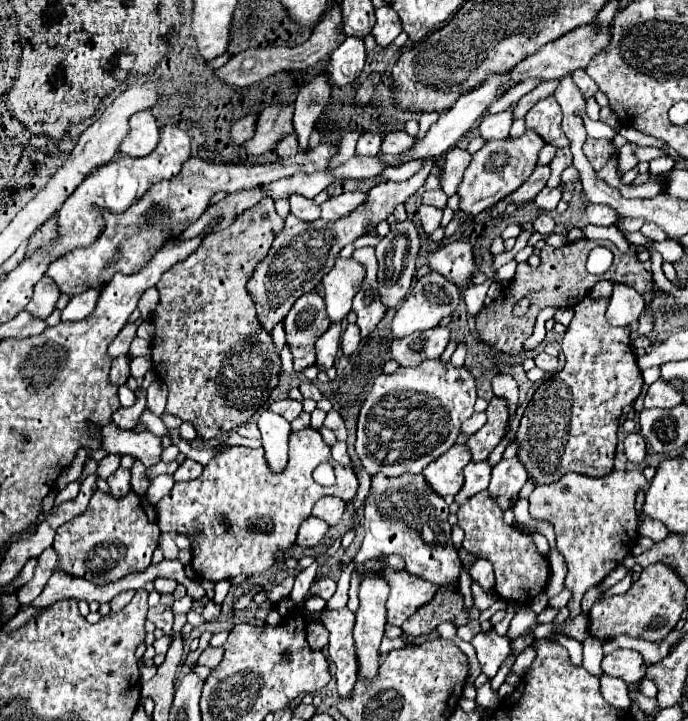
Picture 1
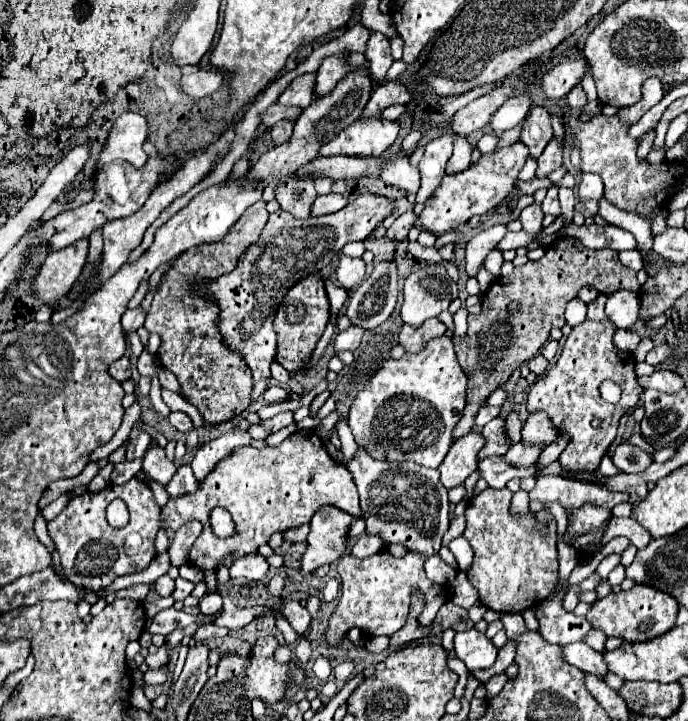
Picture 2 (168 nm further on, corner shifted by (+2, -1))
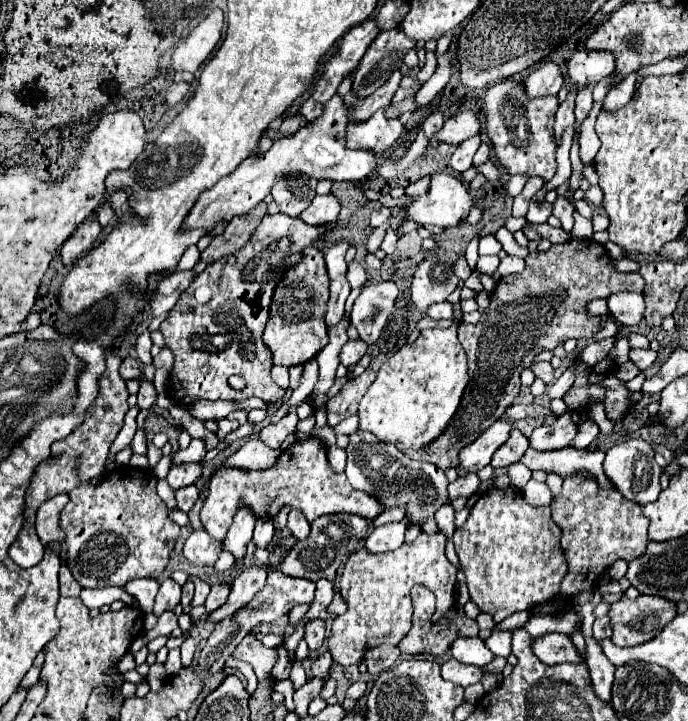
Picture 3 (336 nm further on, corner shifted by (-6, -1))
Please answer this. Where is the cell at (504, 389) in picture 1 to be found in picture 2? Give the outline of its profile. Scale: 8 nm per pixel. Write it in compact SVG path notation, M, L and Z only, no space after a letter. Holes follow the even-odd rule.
M510 412L508 418L506 418L506 436L508 436L508 440L510 440L510 446L516 444L516 442L522 438L522 436L520 436L520 428L522 428L522 424L520 424L520 420L518 420L518 414Z

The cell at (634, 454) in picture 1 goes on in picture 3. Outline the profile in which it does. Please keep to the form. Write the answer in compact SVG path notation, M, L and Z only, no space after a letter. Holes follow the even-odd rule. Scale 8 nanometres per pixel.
M632 438L632 440L626 440L626 442L620 442L620 444L614 444L608 452L606 452L606 458L604 458L604 474L606 478L610 480L610 484L626 498L626 500L632 500L640 506L644 504L650 504L658 498L660 494L660 474L662 474L662 468L656 464L654 460L654 450L648 442L640 440L640 438Z

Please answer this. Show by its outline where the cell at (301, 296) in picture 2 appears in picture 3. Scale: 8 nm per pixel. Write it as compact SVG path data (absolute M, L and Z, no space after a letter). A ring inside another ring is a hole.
M316 246L304 248L302 260L292 268L288 268L284 278L276 286L270 302L270 318L262 334L262 342L272 352L274 364L282 366L304 364L328 344L328 332L324 324L328 298L330 298L330 278L326 272L324 254Z

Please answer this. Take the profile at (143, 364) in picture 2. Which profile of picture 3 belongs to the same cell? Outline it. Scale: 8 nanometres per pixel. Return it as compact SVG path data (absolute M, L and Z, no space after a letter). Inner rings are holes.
M144 332L144 334L140 334L140 336L138 336L138 340L136 340L136 354L138 354L138 360L140 360L142 364L150 364L150 362L152 362L150 348L152 348L150 332Z

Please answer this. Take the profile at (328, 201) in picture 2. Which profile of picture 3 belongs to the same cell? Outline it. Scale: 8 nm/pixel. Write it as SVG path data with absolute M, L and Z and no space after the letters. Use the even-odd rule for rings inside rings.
M326 194L326 196L316 196L312 204L298 214L298 218L310 226L324 226L324 224L328 226L338 220L338 212L340 212L338 198Z

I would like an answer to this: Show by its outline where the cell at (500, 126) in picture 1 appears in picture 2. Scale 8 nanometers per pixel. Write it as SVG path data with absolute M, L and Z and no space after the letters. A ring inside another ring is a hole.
M526 92L520 96L514 96L500 110L496 110L496 114L490 120L490 130L496 134L512 130L516 124L520 124L524 120L530 106L532 106L532 102Z

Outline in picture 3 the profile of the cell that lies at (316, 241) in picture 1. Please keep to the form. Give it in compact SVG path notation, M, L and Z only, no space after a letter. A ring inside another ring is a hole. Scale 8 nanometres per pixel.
M266 214L260 226L252 232L244 248L220 258L218 262L208 264L208 268L196 276L196 280L190 284L184 296L180 296L176 306L170 310L168 320L160 324L164 342L174 352L174 368L170 372L166 394L176 404L190 408L198 400L240 402L252 396L262 398L266 404L276 404L284 398L284 388L276 386L276 382L270 376L272 354L268 352L268 348L264 348L260 336L264 332L264 324L268 322L268 304L272 300L276 282L280 282L280 276L284 276L284 270L288 270L288 266L300 260L302 250L306 246L312 246L324 232L326 228L312 228L304 224L300 218L290 218L284 214L276 214L276 216ZM232 374L242 374L246 378L248 388L244 392L236 392L228 386L228 378Z

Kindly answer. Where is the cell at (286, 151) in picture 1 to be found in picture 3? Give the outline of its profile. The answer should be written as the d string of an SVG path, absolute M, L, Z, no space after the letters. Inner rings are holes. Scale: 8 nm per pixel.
M286 116L284 120L282 120L282 124L280 124L280 132L284 134L284 136L292 136L294 132L298 132L300 128L304 128L308 124L308 120L304 118L304 116Z

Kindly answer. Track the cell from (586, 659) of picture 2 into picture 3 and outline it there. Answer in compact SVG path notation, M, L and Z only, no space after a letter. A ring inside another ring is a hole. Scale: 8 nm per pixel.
M556 632L534 638L532 652L542 664L548 664L548 666L560 664L560 662L582 662L572 638Z

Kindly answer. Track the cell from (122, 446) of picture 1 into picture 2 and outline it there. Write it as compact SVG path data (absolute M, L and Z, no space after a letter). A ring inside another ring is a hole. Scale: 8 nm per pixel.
M154 444L146 456L144 456L144 462L142 462L142 470L152 478L152 480L158 480L160 484L168 484L168 480L174 476L176 472L176 466L172 460L168 460L164 456L164 448L160 448L158 444Z

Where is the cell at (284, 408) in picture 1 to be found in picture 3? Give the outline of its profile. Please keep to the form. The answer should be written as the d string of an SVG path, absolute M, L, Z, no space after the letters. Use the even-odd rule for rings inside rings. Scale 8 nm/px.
M296 412L286 414L278 424L268 424L260 430L260 440L268 446L268 448L280 448L280 444L284 442L284 438L296 428L298 424L298 416Z

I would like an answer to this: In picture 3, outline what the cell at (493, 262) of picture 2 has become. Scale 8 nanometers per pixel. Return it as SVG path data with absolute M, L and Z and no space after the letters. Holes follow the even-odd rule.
M480 256L476 270L480 274L494 274L496 268L498 268L498 264L500 264L500 258L498 256Z

